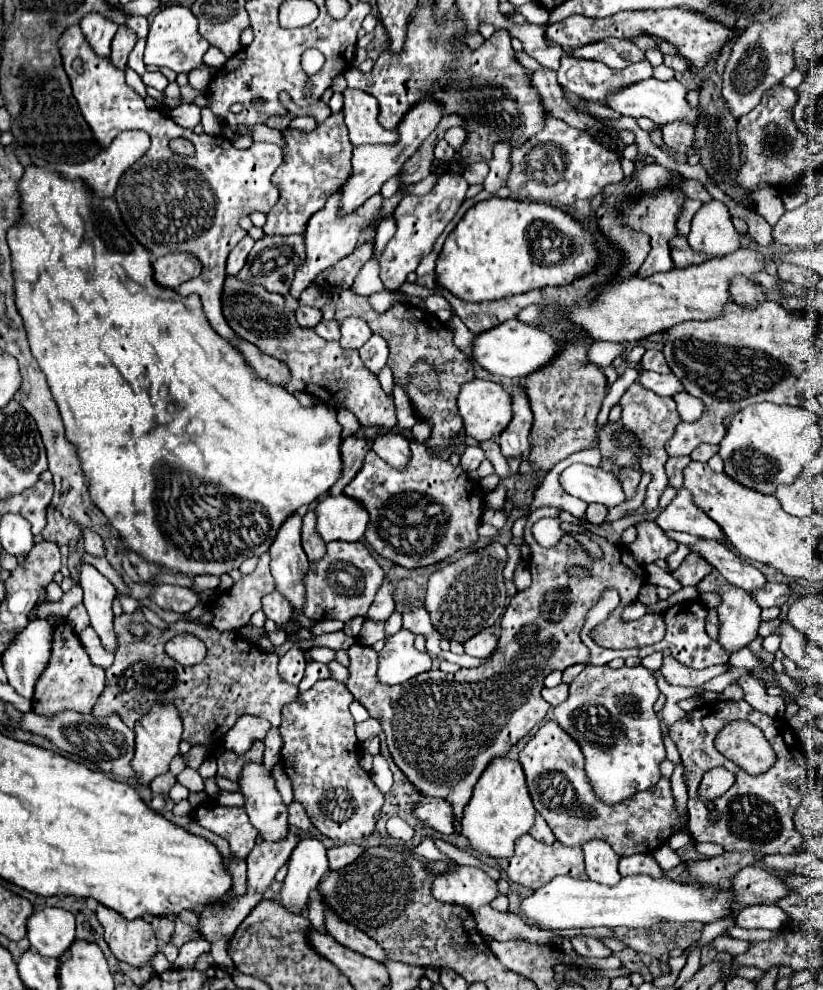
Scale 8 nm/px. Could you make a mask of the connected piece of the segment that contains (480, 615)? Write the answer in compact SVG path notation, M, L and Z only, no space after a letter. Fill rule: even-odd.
M493 541L489 547L465 555L463 559L431 575L425 593L425 609L433 629L439 631L441 637L465 643L499 621L505 611L505 585L501 573L505 559L505 547L499 541Z

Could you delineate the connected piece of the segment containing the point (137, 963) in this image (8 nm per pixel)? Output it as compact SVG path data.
M99 905L97 909L97 919L105 929L105 941L111 953L119 961L133 967L143 967L159 951L157 939L147 921L125 921L119 913L105 909L103 905Z

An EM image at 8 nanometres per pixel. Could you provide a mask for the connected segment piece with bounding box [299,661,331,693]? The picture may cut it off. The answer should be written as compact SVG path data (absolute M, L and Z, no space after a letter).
M311 661L311 663L307 665L307 671L305 671L303 681L299 683L299 691L303 693L303 691L311 689L313 683L317 683L317 681L321 681L321 679L329 679L329 677L331 677L331 671L329 671L327 665L317 663L317 661Z

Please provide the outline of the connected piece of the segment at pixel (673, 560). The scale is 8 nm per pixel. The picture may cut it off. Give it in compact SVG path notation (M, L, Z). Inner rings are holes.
M679 545L679 549L677 549L673 555L667 557L667 571L675 571L675 569L681 565L681 561L683 561L683 557L685 557L687 553L689 553L689 547Z

